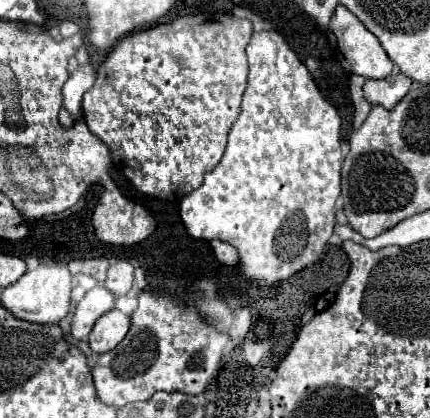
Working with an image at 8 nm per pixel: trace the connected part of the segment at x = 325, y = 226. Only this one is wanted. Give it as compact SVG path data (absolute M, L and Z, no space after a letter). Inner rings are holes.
M277 31L253 33L253 39L251 39L251 43L247 47L247 57L249 57L249 83L247 83L247 91L243 95L241 115L235 121L235 125L231 127L225 155L223 155L221 163L211 173L205 175L203 185L197 187L195 191L191 191L181 201L181 217L185 221L187 231L195 233L197 239L219 239L219 241L225 241L225 243L231 243L233 247L237 247L243 277L247 277L251 281L273 285L273 283L281 281L281 279L287 279L287 277L295 275L303 267L311 267L319 259L319 253L325 249L325 245L327 245L327 241L329 241L329 237L333 233L333 227L335 227L335 203L337 203L337 197L341 193L341 177L339 177L341 173L339 171L341 171L343 165L341 139L339 139L341 119L339 119L339 113L335 111L335 107L321 95L321 91L317 89L315 81L311 79L307 67L289 49L289 45L285 43L281 33L277 33Z

